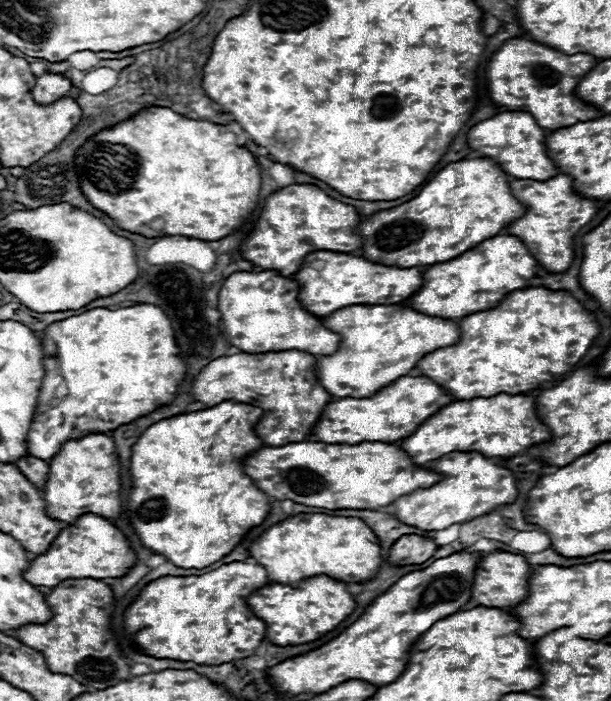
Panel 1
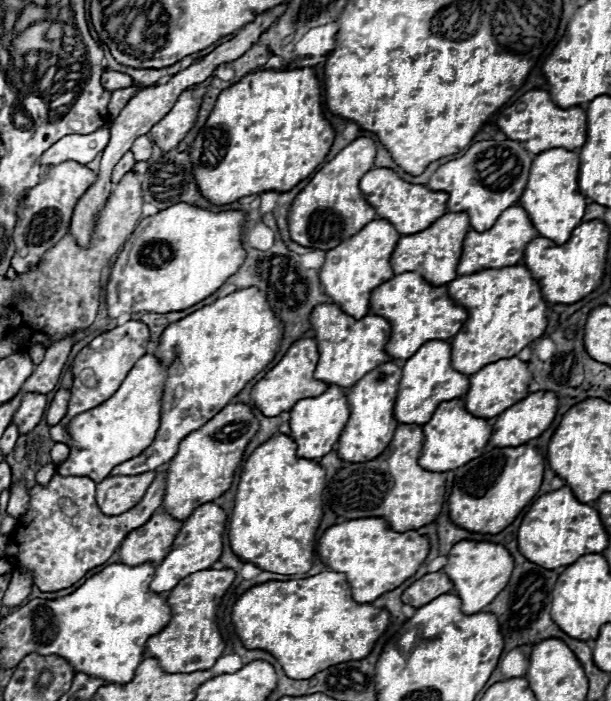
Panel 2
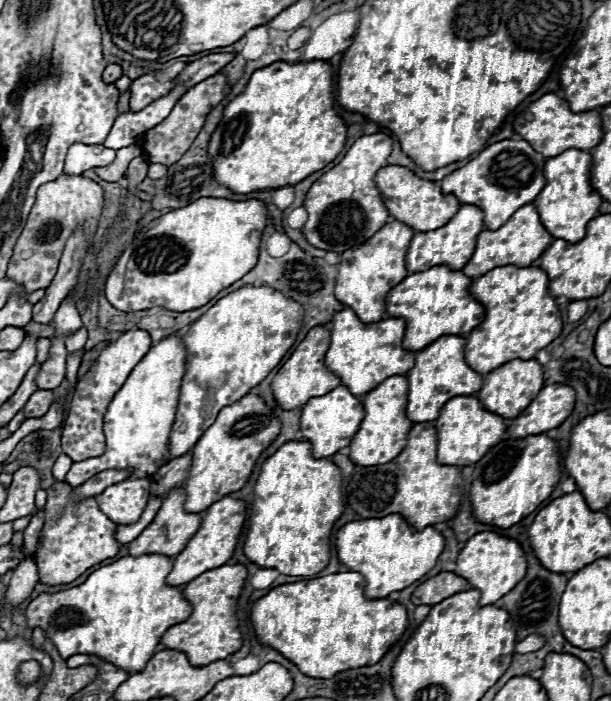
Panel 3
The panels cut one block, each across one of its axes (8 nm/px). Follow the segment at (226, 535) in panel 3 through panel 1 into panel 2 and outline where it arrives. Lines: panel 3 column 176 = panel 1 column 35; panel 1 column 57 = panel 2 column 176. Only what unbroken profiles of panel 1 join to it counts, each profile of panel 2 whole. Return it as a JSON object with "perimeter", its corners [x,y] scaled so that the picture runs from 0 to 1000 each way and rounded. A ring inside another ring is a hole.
{"perimeter":[[[337,716],[327,725],[321,725],[314,730],[314,736],[308,736],[301,742],[301,750],[298,750],[295,762],[288,765],[278,790],[255,810],[255,822],[249,827],[245,842],[259,845],[259,847],[282,842],[308,819],[347,810],[347,805],[363,793],[363,762],[367,762],[367,753],[370,753],[370,739],[373,739],[370,730],[350,716]]]}

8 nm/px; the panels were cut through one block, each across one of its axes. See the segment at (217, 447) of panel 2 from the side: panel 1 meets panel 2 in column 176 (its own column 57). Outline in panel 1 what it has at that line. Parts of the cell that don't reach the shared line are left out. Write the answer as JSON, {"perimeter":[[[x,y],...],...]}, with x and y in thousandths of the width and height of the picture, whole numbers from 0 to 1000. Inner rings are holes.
{"perimeter":[[[144,619],[128,628],[108,628],[82,656],[82,673],[69,699],[75,733],[101,745],[121,745],[134,733],[190,739],[196,733],[196,662],[187,628],[173,619]]]}

